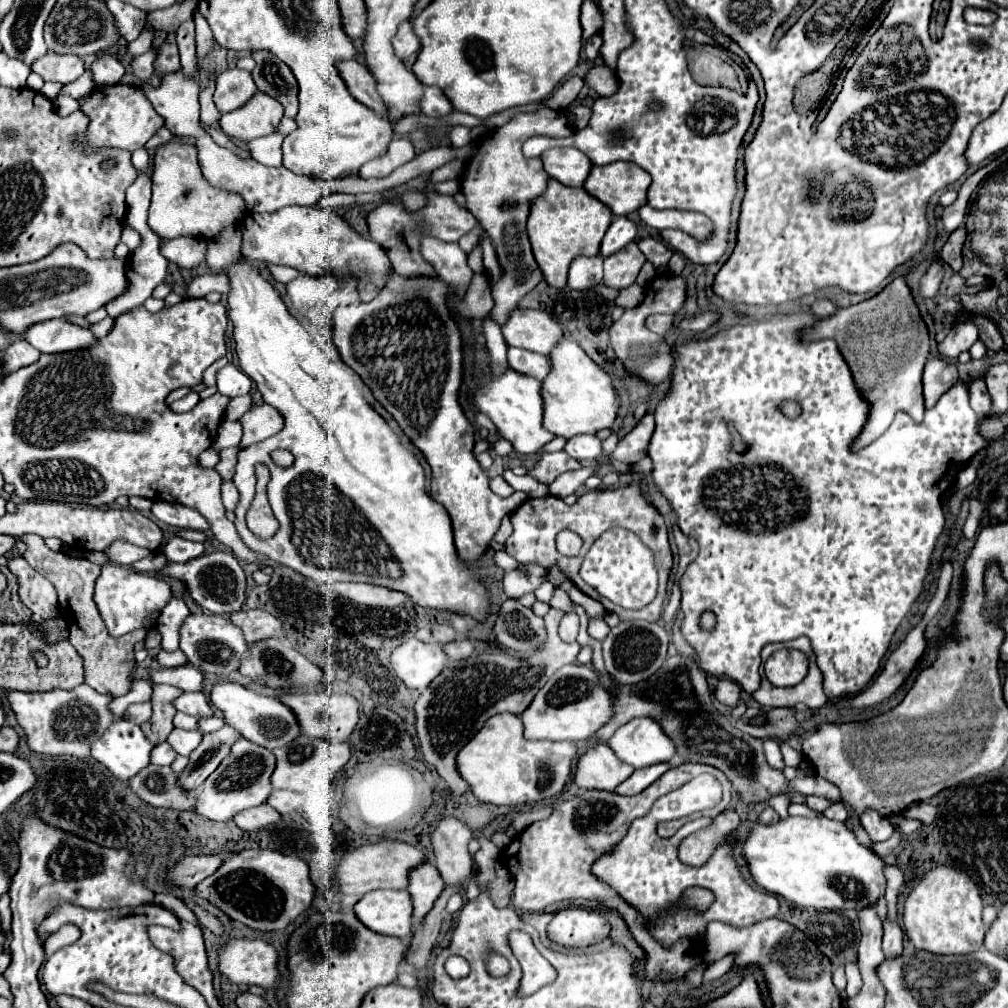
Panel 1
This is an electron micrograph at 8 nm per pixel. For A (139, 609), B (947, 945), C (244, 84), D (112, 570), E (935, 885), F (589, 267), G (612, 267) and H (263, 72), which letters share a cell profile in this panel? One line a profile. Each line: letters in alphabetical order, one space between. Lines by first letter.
A D
B E
C
F
G
H

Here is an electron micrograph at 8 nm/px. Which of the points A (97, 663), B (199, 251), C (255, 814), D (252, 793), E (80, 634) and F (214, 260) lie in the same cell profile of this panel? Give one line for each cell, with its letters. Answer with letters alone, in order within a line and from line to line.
A E
B
C
D
F

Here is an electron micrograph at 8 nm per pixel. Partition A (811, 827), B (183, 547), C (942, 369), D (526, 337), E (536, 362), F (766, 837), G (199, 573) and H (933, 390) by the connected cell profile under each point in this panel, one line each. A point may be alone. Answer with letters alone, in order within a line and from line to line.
A F
B
C H
D
E
G

